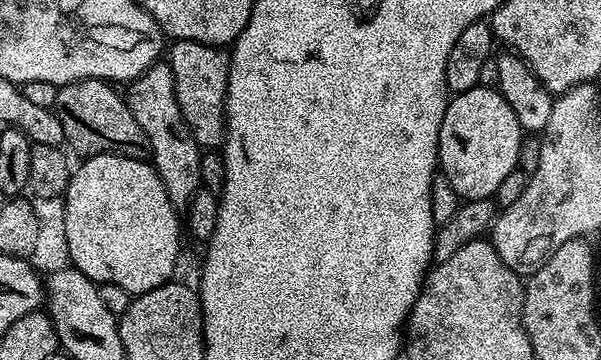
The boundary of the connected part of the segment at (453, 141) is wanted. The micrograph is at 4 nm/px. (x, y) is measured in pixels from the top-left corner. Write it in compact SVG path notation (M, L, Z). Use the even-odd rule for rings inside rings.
M477 85L474 89L466 89L459 93L453 94L448 100L448 108L442 117L442 129L438 137L438 167L442 172L443 178L450 181L450 185L460 194L461 200L469 199L492 199L496 194L498 185L502 185L502 181L506 181L506 177L510 177L510 173L517 170L519 161L519 147L522 138L522 128L518 125L518 117L514 117L514 109L510 109L510 105L506 105L506 101L500 96L496 87L481 87Z

